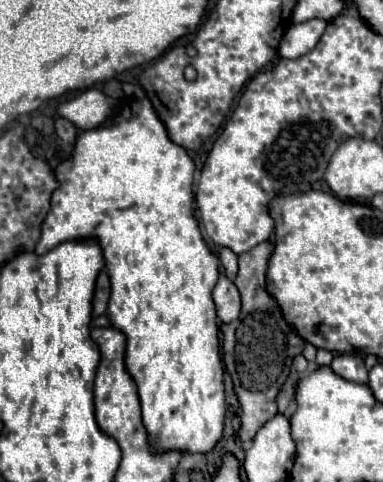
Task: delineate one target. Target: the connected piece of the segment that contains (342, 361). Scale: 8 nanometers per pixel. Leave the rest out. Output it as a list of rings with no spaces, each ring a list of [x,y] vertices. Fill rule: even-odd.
[[[349,353],[349,355],[335,355],[335,359],[331,361],[331,369],[353,383],[367,383],[367,369],[365,363],[359,355]]]

